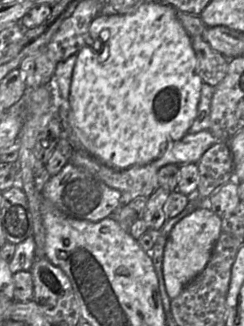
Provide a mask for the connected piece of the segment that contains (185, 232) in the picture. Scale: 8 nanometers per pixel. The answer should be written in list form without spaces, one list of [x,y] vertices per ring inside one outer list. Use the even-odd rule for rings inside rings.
[[[202,206],[181,219],[171,230],[163,256],[163,277],[167,294],[171,300],[179,296],[187,284],[207,265],[221,233],[221,222],[221,218],[208,206]]]

